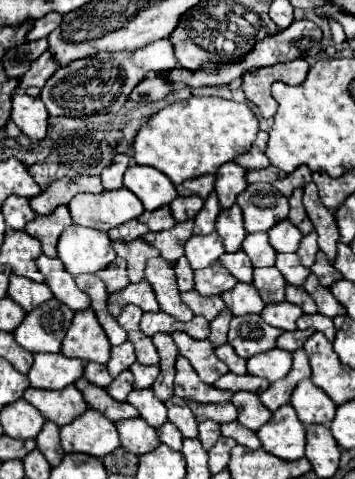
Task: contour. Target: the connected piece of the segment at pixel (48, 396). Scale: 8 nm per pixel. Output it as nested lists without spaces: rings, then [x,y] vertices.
[[[30,386],[24,392],[24,400],[36,406],[46,420],[52,420],[58,426],[70,424],[88,408],[80,390],[76,390],[76,386],[68,386],[56,392]]]

